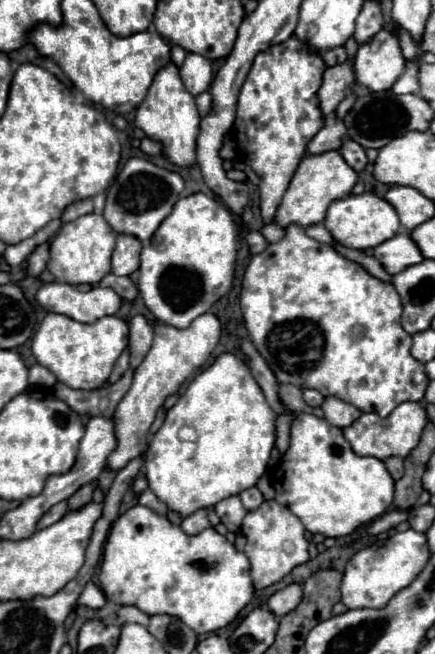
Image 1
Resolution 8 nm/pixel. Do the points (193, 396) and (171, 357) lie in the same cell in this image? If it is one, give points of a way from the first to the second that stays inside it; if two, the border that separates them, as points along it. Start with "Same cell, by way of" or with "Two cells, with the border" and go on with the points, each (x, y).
Two cells, with the border (179, 394), (181, 393), (182, 389)

